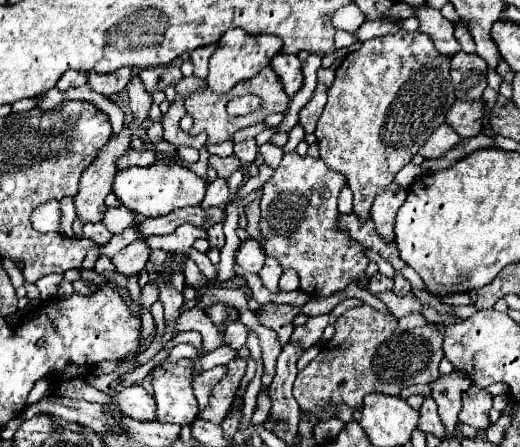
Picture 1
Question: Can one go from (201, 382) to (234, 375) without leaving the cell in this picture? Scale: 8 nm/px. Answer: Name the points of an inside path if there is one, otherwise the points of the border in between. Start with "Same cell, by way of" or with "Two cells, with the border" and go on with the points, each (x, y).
Two cells, with the border (200, 411), (203, 412), (203, 410), (209, 407), (211, 392), (215, 384), (227, 373), (226, 366)

